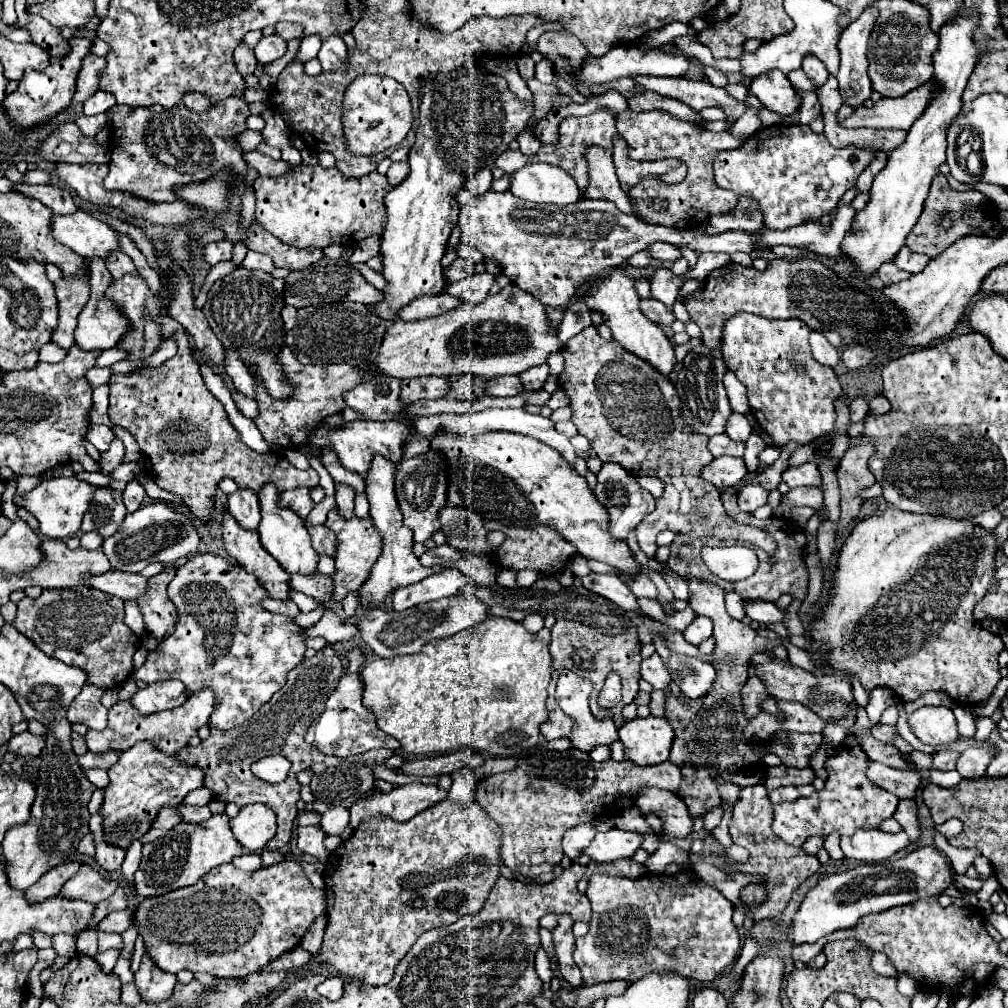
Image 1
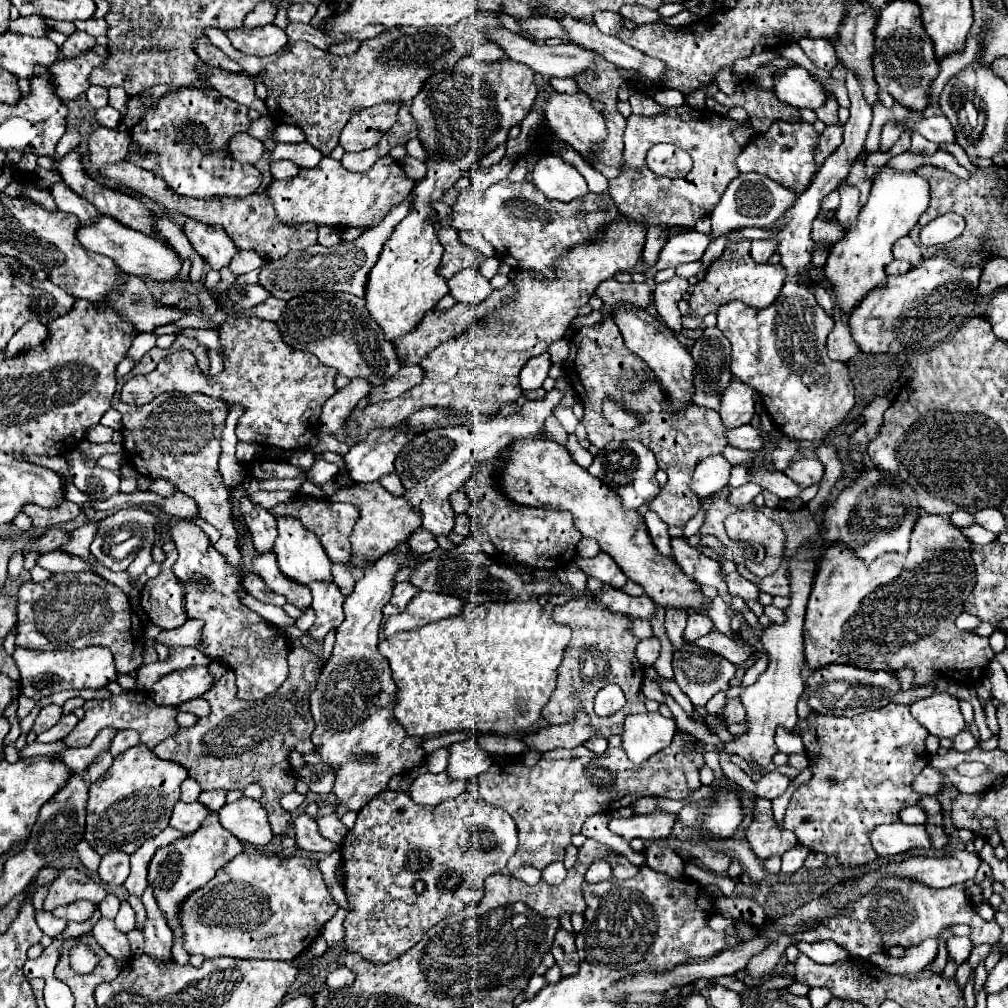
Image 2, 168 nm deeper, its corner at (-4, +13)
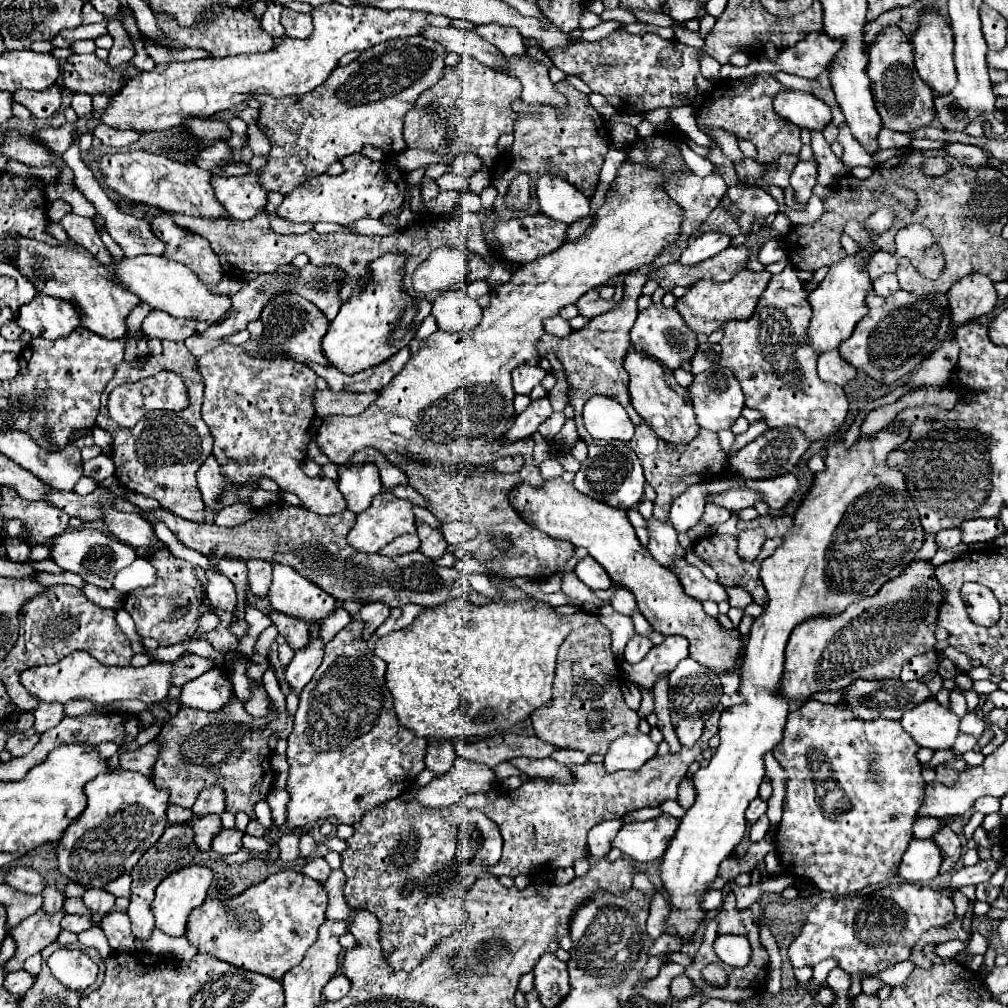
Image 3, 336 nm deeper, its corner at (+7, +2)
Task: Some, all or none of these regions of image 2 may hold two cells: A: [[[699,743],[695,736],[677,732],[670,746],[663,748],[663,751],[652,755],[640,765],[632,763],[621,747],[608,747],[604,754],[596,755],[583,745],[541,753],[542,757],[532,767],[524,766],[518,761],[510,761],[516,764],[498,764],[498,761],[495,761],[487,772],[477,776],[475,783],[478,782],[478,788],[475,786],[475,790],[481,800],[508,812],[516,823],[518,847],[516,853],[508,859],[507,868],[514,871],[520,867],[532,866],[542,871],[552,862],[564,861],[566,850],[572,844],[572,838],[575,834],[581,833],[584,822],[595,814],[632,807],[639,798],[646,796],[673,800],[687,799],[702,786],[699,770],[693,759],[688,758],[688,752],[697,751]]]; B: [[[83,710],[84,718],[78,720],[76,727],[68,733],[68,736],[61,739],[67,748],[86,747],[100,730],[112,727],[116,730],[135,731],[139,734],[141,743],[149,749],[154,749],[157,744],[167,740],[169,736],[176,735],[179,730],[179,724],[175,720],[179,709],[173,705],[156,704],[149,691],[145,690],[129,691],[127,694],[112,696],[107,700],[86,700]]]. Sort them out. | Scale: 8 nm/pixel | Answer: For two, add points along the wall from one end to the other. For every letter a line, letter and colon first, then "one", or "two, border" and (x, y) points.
A: one
B: one

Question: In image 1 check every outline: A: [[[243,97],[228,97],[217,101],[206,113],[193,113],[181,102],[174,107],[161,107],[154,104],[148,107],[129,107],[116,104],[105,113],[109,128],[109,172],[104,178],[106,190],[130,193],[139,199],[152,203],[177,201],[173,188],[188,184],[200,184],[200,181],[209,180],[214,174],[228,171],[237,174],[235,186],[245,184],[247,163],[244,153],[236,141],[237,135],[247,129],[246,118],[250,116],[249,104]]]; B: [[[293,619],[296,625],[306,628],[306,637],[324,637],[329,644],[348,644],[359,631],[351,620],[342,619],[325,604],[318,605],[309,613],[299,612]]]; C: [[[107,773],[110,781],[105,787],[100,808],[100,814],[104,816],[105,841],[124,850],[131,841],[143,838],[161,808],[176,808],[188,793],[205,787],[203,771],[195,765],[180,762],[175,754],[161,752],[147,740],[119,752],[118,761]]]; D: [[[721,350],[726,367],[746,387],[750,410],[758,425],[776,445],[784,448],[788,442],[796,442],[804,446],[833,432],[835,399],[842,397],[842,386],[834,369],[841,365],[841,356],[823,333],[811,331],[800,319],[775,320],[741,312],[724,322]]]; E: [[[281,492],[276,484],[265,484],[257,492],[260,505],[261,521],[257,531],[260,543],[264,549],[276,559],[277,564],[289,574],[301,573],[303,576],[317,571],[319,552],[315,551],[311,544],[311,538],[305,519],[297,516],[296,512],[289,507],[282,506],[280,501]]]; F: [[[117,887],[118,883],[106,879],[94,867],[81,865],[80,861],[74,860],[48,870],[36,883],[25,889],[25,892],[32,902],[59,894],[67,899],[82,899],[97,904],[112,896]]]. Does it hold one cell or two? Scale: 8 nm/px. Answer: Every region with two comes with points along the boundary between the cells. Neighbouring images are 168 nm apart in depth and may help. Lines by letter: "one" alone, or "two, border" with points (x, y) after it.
A: one
B: two, border (326, 607), (321, 617), (314, 624), (306, 628)
C: one
D: two, border (811, 331), (808, 336), (811, 356), (821, 364), (833, 369)
E: one
F: two, border (81, 865), (61, 887), (59, 893)

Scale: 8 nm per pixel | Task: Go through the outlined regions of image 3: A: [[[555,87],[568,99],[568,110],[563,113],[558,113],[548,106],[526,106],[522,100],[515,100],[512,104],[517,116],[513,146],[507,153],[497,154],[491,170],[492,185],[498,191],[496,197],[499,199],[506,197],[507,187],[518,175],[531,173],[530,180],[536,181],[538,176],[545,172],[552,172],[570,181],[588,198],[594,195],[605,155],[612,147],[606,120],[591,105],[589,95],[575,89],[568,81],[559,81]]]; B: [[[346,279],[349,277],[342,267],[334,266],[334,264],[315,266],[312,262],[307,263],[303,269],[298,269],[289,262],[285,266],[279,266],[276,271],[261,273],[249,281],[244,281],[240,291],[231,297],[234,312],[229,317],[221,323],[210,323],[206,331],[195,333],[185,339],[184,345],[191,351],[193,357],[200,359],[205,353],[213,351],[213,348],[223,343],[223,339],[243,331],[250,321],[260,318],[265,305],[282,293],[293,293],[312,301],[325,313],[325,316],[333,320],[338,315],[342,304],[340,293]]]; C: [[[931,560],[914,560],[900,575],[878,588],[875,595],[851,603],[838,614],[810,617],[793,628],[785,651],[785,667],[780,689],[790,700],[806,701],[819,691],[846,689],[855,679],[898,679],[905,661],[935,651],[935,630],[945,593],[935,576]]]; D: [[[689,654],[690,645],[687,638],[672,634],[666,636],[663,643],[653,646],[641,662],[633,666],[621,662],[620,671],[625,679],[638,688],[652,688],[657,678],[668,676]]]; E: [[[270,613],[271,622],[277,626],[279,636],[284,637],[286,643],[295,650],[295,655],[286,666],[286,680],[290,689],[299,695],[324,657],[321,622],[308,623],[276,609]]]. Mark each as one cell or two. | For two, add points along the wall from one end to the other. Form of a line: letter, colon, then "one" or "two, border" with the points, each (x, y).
A: one
B: one
C: one
D: one
E: two, border (310, 623), (308, 625), (308, 641), (304, 646), (295, 650)

